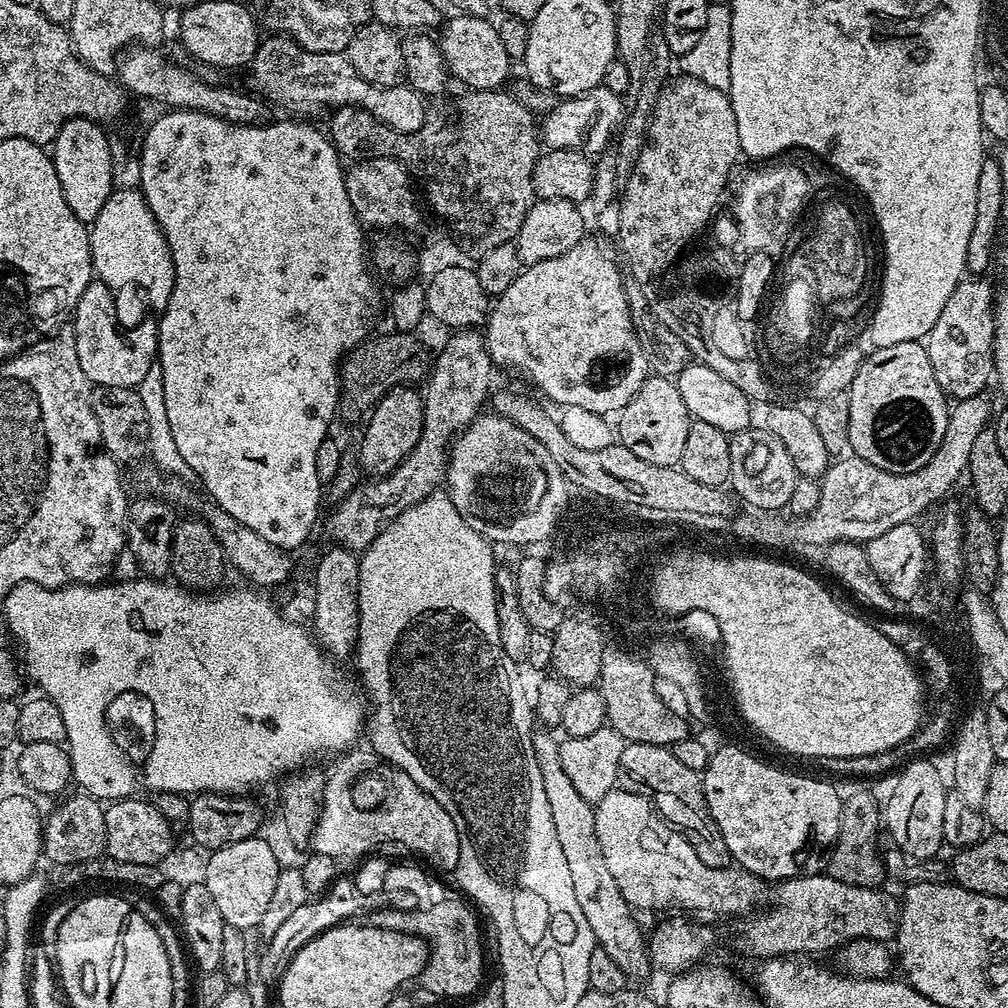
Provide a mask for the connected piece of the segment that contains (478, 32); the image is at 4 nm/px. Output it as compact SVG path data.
M467 14L453 15L448 25L445 23L444 37L439 37L438 43L444 54L444 63L451 75L456 76L462 83L468 84L469 89L481 88L499 89L509 79L508 67L510 61L506 50L502 47L499 27L491 24L491 19L469 16Z

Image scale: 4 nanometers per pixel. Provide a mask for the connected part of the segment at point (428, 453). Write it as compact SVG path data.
M456 330L451 333L452 336L449 338L448 341L444 344L444 349L441 350L440 353L437 354L437 356L434 356L434 363L431 365L430 371L427 373L426 376L426 385L428 384L428 392L425 391L423 393L424 398L424 425L422 426L422 434L418 438L418 446L414 446L414 450L410 450L410 454L403 460L403 462L398 465L398 467L395 468L394 471L390 473L388 476L381 476L379 478L372 478L369 479L367 482L369 484L365 484L365 482L360 482L356 487L353 487L352 492L349 493L348 496L342 498L338 503L335 505L332 517L328 520L328 528L330 531L332 531L332 536L337 545L341 548L347 548L349 552L353 554L360 554L363 553L365 548L369 548L369 546L372 545L374 541L378 538L378 534L382 534L382 530L388 525L394 523L395 520L409 508L410 506L414 506L418 502L422 502L424 499L427 498L427 496L433 495L437 491L436 488L445 483L446 477L448 475L448 454L452 447L453 440L456 439L457 436L460 435L461 432L464 431L464 427L467 426L473 419L475 419L478 415L478 413L481 411L480 407L483 402L485 405L485 402L487 401L487 398L489 397L489 394L491 393L492 386L490 386L490 382L492 380L492 371L494 371L494 365L488 356L488 348L484 345L484 337L481 335L479 331L476 330Z

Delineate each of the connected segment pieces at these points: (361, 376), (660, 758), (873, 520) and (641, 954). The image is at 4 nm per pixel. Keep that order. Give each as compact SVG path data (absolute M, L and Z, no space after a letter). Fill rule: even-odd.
M397 330L391 333L376 338L369 337L358 347L352 348L341 360L340 403L337 405L337 413L341 421L356 422L360 418L362 420L390 389L412 386L425 379L426 365L429 363L430 356L424 353L423 346L411 333Z
M625 743L621 761L618 762L618 784L623 791L647 794L656 805L657 812L674 828L680 829L694 846L694 854L706 862L706 866L727 868L733 863L726 838L714 822L704 801L704 781L701 773L688 769L674 758L671 747L663 744Z
M985 395L957 401L950 409L946 432L938 449L926 465L910 474L890 474L878 470L855 454L835 459L821 477L820 500L811 515L793 517L785 511L768 510L764 524L764 548L794 546L827 546L839 540L867 544L893 526L915 521L926 508L938 502L967 471L971 446L982 430L989 425L992 409Z
M548 730L533 731L532 755L535 756L541 774L542 790L546 792L546 802L550 804L550 818L554 818L554 831L558 834L558 843L562 845L562 855L566 857L566 867L570 869L570 879L574 885L574 899L586 914L592 933L596 936L597 945L614 958L614 962L623 970L625 977L644 976L650 969L650 957L646 943L646 932L640 929L635 920L634 909L622 898L606 858L602 858L602 846L598 846L596 834L596 809L586 798L578 794L566 776L560 762L557 738Z

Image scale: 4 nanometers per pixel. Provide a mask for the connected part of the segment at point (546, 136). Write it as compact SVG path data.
M601 86L553 103L552 109L543 113L538 124L543 143L548 148L569 148L585 154L603 153L609 147L608 139L611 141L621 127L626 112L624 102L621 96Z

